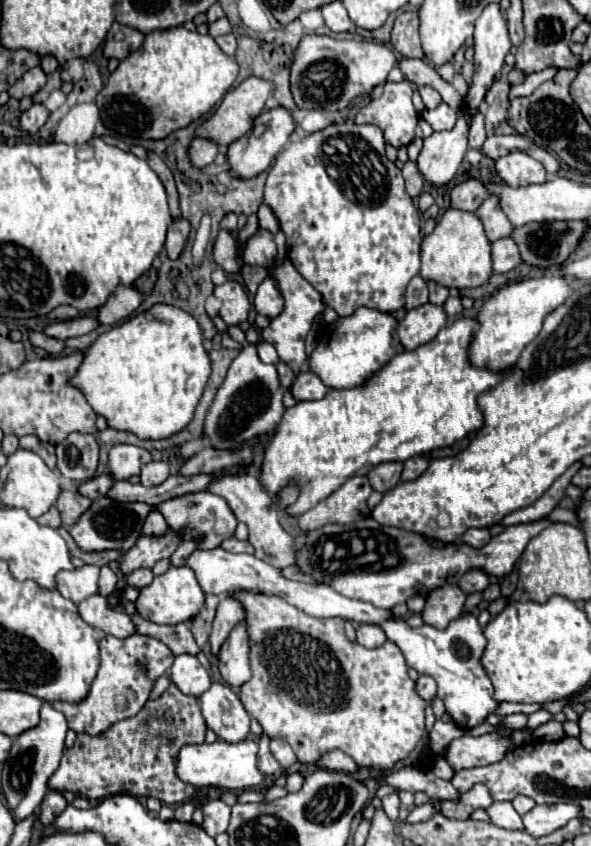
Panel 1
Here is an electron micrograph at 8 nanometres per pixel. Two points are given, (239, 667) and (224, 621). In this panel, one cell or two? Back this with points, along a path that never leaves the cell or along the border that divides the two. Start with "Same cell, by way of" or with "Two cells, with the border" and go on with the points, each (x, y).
Two cells, with the border (216, 658), (221, 645), (227, 640), (233, 627), (237, 623), (246, 620)

